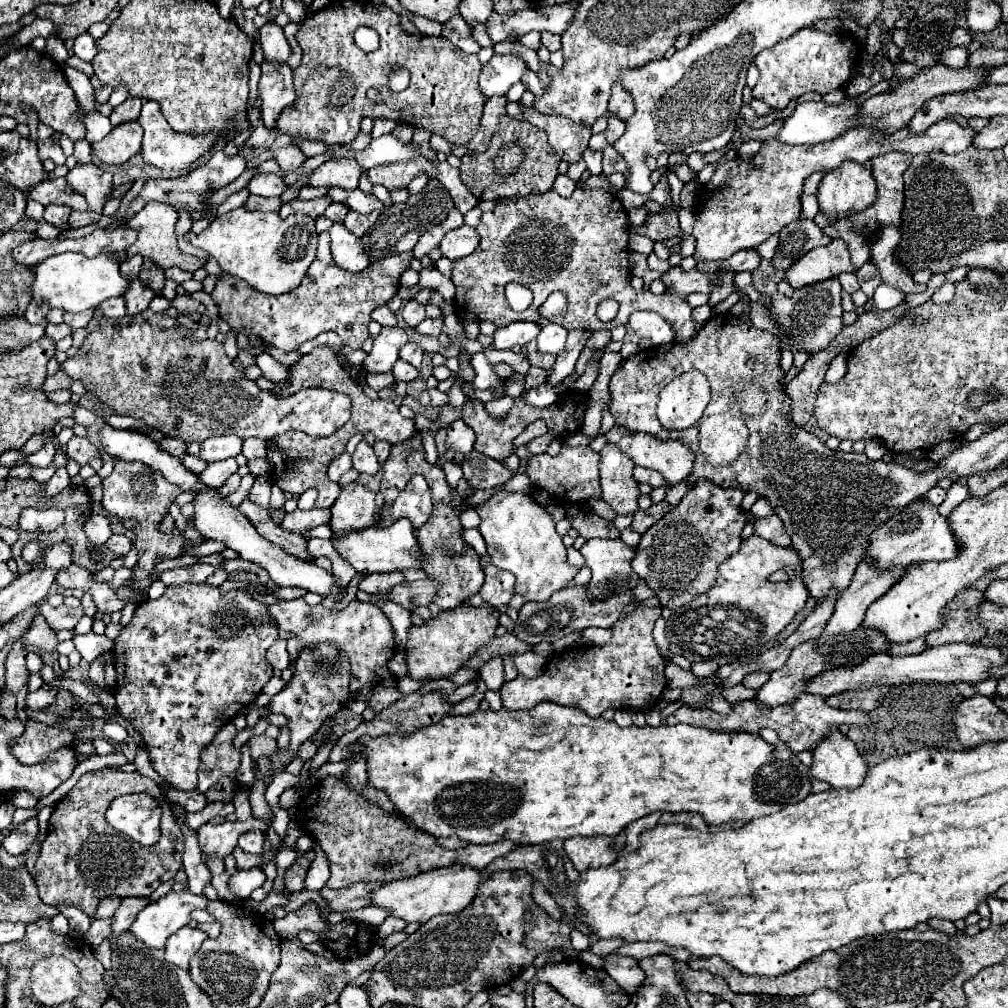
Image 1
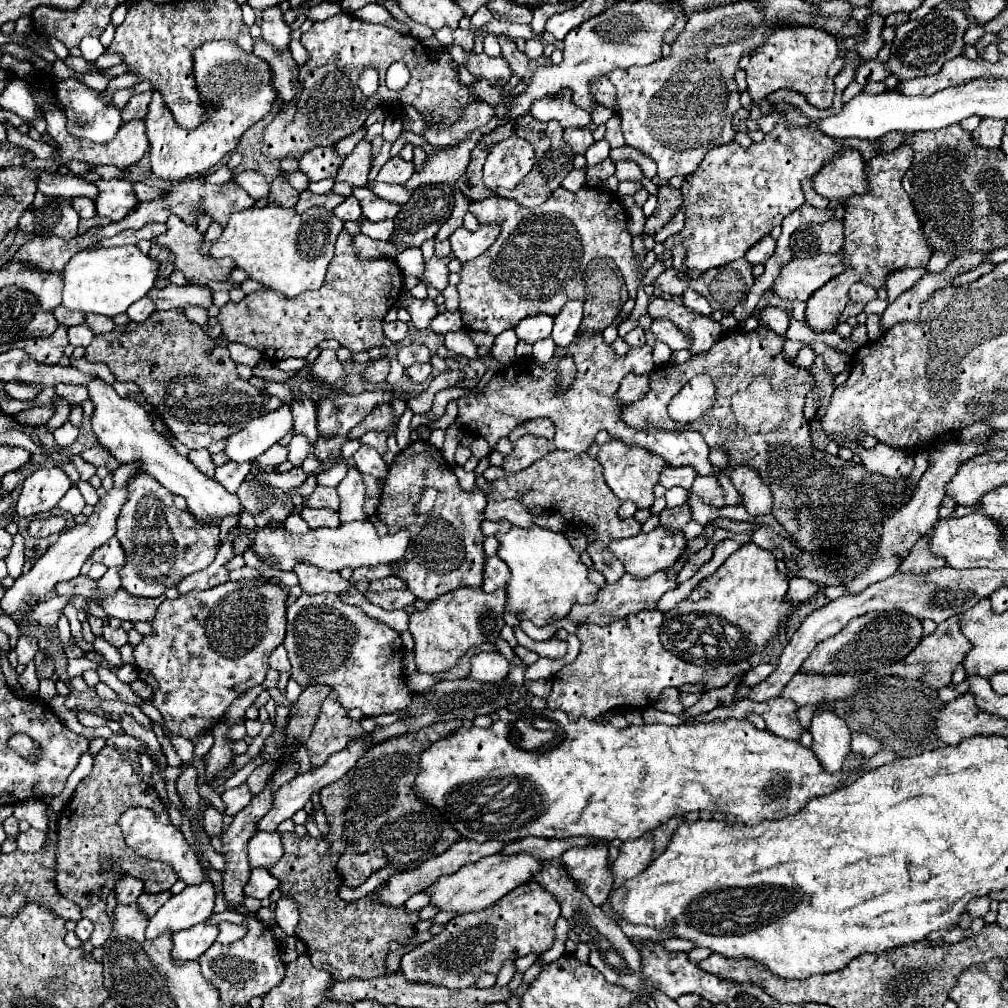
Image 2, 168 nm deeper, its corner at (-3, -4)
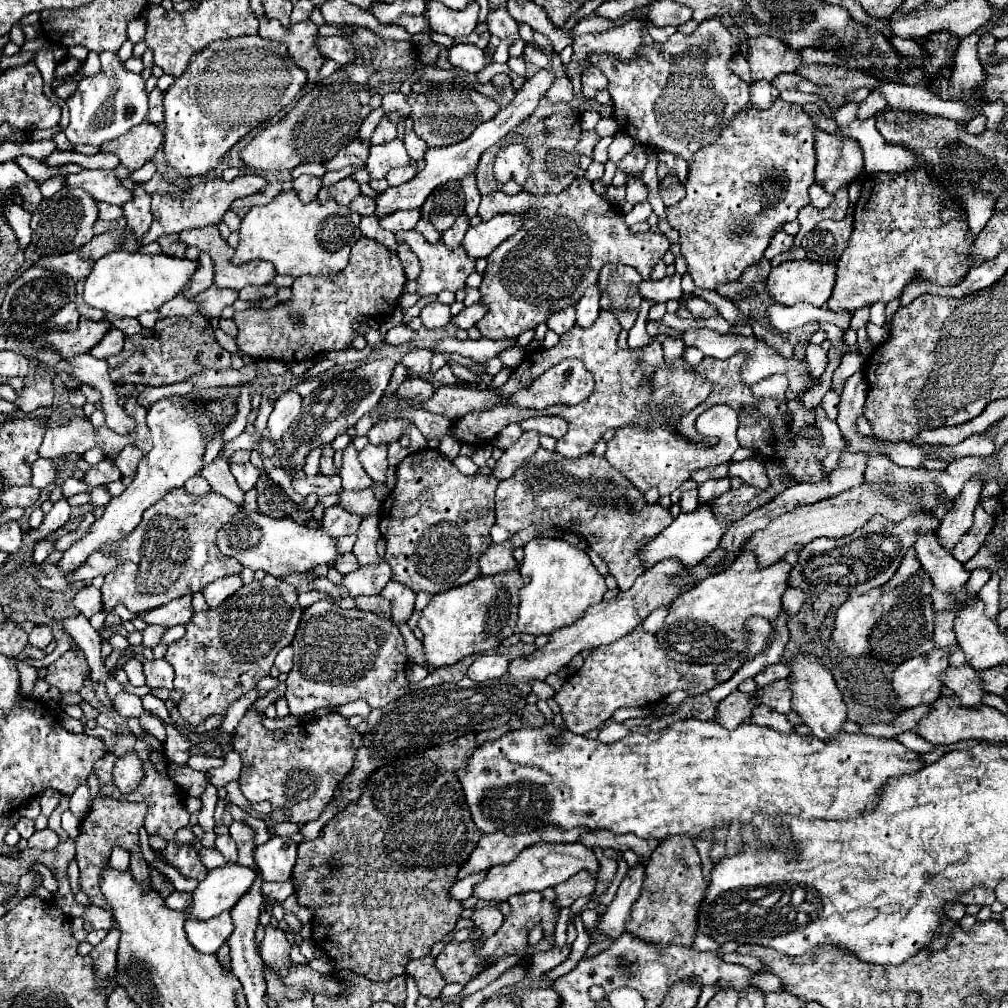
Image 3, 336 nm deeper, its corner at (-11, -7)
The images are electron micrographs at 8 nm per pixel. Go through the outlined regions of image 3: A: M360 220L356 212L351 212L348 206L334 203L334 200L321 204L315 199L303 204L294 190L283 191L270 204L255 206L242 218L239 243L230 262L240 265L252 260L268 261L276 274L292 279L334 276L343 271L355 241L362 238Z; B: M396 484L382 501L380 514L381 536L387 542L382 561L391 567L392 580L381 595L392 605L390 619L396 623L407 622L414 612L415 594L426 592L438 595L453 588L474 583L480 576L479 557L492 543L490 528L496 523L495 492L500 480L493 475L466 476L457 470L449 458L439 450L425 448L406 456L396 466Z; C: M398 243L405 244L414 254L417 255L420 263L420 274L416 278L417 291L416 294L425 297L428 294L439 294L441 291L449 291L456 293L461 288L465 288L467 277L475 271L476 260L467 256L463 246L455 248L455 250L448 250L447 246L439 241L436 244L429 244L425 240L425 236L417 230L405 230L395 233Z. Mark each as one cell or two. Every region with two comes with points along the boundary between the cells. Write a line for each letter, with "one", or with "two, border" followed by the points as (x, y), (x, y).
A: one
B: two, border (392, 579), (410, 587), (416, 592)
C: one

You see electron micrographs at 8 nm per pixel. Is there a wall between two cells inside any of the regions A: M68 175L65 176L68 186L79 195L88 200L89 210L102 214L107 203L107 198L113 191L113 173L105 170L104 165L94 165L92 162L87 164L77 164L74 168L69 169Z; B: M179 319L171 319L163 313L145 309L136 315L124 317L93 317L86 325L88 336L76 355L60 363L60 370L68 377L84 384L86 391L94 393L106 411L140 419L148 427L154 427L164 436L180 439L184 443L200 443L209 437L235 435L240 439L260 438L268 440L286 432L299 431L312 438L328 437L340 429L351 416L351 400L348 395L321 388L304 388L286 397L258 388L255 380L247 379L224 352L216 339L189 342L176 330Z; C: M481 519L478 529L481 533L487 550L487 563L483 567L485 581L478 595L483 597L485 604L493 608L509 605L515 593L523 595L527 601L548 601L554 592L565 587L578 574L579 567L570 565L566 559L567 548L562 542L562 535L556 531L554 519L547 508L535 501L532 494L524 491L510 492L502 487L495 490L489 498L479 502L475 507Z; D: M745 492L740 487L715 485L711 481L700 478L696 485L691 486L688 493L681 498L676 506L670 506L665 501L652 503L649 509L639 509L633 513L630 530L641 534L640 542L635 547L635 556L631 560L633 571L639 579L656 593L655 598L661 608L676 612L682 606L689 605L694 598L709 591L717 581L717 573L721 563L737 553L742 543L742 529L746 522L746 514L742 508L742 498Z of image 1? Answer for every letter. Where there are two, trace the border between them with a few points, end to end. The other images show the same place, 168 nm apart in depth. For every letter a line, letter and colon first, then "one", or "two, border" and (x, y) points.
A: one
B: one
C: two, border (487, 563), (507, 570), (511, 574), (515, 581), (515, 592)
D: two, border (671, 506), (656, 521), (641, 534)

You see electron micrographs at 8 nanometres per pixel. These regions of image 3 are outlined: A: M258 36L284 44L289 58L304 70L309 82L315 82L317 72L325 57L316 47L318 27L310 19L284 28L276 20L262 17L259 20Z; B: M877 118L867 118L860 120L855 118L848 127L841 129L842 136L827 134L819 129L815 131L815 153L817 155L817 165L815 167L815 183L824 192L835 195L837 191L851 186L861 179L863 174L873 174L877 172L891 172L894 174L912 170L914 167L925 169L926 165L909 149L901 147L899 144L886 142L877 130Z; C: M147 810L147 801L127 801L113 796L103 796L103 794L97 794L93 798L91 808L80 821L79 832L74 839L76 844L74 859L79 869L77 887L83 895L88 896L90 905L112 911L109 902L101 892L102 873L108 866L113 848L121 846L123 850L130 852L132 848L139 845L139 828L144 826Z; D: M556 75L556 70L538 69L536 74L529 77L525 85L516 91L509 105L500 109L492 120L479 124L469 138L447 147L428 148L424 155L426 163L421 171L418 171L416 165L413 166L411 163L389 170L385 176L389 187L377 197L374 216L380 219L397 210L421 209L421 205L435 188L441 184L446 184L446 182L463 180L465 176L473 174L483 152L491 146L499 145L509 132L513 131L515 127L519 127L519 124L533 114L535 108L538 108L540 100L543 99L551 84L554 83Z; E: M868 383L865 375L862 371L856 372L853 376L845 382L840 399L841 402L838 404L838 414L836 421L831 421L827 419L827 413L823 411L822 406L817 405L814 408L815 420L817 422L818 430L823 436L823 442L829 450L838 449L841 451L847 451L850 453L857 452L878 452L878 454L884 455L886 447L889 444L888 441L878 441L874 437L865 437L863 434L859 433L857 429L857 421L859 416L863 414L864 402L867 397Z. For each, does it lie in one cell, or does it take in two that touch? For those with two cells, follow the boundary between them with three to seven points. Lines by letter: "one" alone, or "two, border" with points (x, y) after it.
A: one
B: two, border (842, 136), (847, 135), (858, 144), (863, 154), (864, 173)
C: one
D: two, border (418, 171), (411, 179), (404, 183), (389, 187)
E: two, border (836, 421), (836, 426), (844, 442), (844, 450)

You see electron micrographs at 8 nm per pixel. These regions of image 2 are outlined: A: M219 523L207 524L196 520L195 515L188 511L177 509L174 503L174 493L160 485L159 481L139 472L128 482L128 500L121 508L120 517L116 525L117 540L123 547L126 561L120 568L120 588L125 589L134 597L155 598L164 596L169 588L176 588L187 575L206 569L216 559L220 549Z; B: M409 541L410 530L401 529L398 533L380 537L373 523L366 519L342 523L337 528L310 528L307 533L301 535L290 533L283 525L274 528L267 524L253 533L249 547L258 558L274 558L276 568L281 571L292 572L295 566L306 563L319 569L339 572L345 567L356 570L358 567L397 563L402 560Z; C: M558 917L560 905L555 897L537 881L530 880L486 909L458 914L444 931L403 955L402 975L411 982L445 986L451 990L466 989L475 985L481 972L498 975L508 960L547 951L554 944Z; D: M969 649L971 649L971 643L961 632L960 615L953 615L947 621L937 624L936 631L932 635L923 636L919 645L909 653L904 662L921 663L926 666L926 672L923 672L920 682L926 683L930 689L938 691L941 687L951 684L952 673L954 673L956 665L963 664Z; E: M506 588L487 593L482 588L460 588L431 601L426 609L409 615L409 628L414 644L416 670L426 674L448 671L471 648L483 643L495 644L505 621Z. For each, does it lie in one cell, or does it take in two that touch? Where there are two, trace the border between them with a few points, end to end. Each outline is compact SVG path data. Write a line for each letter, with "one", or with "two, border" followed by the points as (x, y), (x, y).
A: one
B: one
C: one
D: one
E: one

